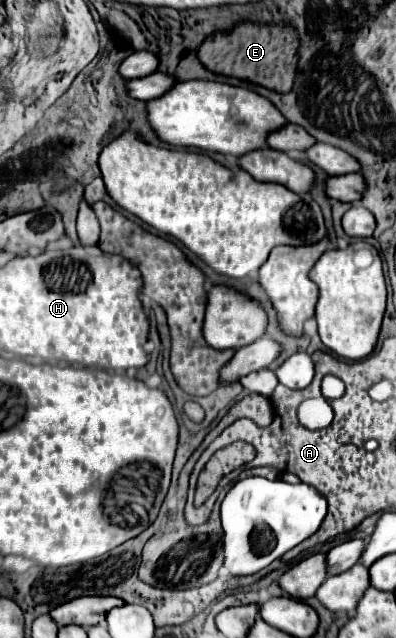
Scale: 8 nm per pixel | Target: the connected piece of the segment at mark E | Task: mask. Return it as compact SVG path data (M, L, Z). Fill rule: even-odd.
M241 23L231 33L215 33L199 47L201 63L225 77L235 77L241 81L249 81L261 85L265 89L273 89L279 93L287 93L293 85L295 65L297 65L297 39L289 27L265 27L255 23Z

